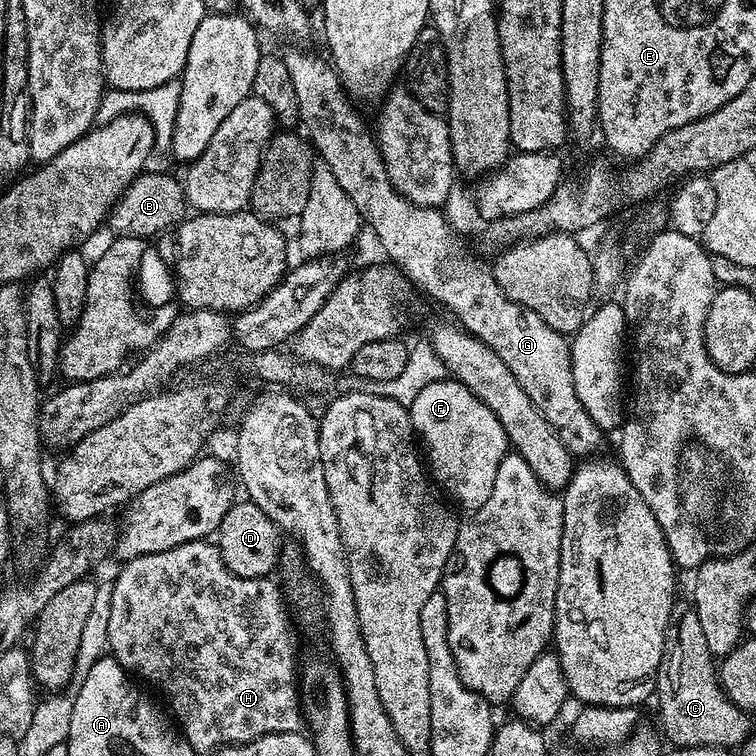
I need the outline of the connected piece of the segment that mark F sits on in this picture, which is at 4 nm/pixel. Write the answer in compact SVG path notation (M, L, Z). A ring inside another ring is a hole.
M445 378L418 390L410 415L415 435L422 441L423 451L428 451L426 464L431 479L467 510L480 508L490 498L490 490L494 490L494 474L498 474L502 458L510 452L508 435L494 410L462 386L462 382Z

